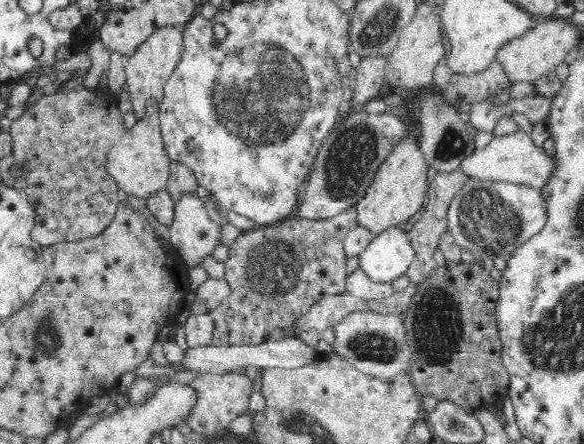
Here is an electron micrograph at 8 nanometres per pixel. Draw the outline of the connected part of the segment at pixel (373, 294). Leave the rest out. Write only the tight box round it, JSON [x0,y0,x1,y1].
[342,267,393,301]

